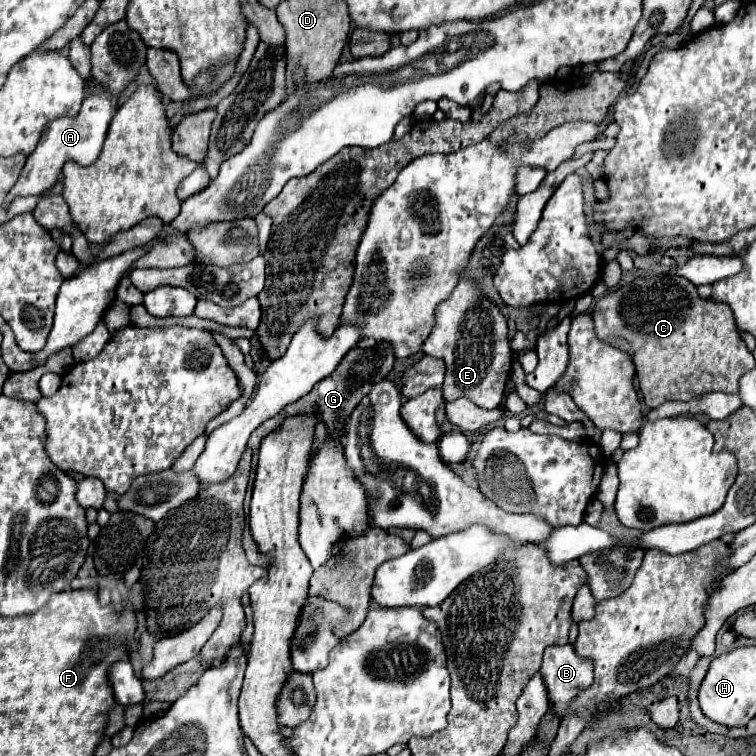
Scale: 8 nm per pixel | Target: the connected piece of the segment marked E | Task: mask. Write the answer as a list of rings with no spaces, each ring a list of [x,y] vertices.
[[[462,277],[450,297],[438,305],[436,325],[422,349],[426,355],[436,355],[446,361],[446,379],[442,385],[446,401],[466,397],[482,409],[502,405],[512,367],[508,325],[498,305],[480,291],[474,279]]]

